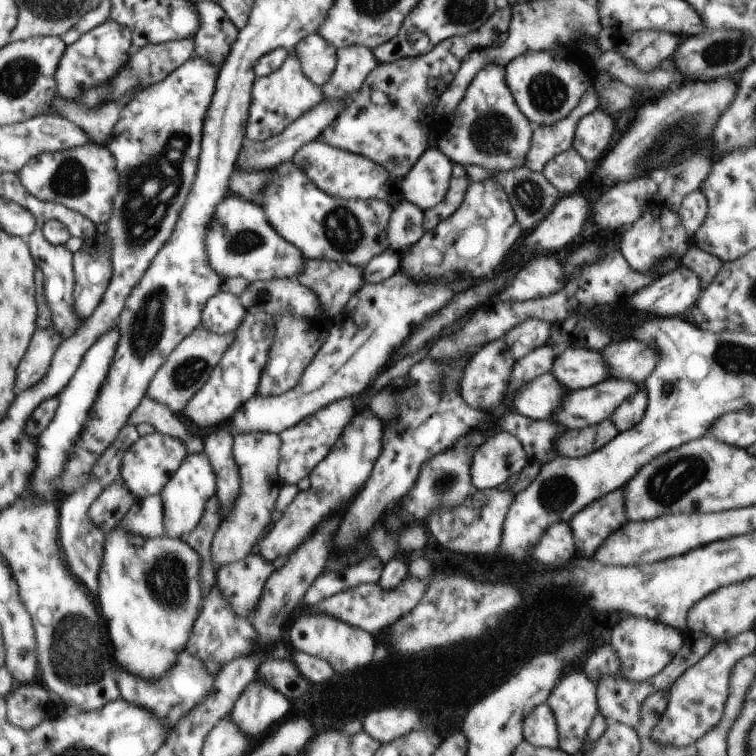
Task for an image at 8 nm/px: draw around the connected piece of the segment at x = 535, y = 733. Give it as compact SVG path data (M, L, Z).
M540 704L529 716L524 726L525 740L544 748L558 748L560 733L558 732L556 714L549 704Z

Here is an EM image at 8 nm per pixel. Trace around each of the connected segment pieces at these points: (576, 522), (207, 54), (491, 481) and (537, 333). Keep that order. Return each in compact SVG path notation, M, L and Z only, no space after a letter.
M624 487L617 491L609 492L608 495L598 499L596 503L589 504L583 508L577 515L570 519L569 526L574 532L574 544L577 545L577 556L594 558L596 551L604 546L604 538L608 540L614 532L618 532L624 524L628 524L626 508L624 508Z
M197 2L196 8L201 17L201 26L193 38L194 54L208 60L208 64L214 64L220 70L230 54L239 30L226 16L219 3Z
M496 433L474 452L470 478L476 489L492 489L514 474L522 474L528 462L528 451L513 433Z
M528 318L506 333L503 340L512 349L516 360L522 360L529 352L542 348L549 340L551 324L545 320Z

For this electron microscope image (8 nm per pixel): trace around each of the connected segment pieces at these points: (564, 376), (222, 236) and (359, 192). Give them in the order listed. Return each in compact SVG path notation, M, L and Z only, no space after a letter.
M568 348L558 356L550 373L570 391L592 388L611 378L602 353L586 348Z
M228 194L226 202L218 204L206 232L206 254L210 268L221 280L242 277L251 282L295 278L305 264L305 255L297 245L286 242L285 237L269 222L261 205L248 202L240 196Z
M318 139L307 142L302 148L299 148L292 161L296 168L302 169L302 172L305 172L306 176L319 189L322 189L322 192L327 192L334 198L344 200L380 199L393 207L402 204L405 199L399 181L393 178L381 164L358 153L324 144Z

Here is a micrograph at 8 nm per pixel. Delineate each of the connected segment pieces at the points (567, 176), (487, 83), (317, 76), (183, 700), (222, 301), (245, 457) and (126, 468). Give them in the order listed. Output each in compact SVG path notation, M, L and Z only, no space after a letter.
M570 148L554 158L552 162L546 163L542 173L546 176L546 180L560 192L561 197L565 197L578 190L579 184L590 176L590 169L584 158Z
M488 64L474 76L458 108L440 118L439 127L436 148L451 161L460 165L479 166L487 172L502 173L526 164L524 158L530 150L535 129L529 118L521 112L506 84L505 68L498 64Z
M310 34L293 48L302 64L304 76L322 87L333 78L337 68L337 48L320 34Z
M180 652L178 654L178 664L174 664L174 668L166 676L158 678L156 682L146 680L142 676L136 676L128 670L124 670L120 675L122 676L120 678L122 696L128 698L129 701L134 700L134 704L138 704L142 708L150 708L170 728L174 728L186 712L190 712L194 706L200 704L210 694L215 681L215 678L212 678L212 674L206 670L202 661L198 657L190 656L187 652Z
M218 291L206 303L200 326L220 336L238 330L246 316L246 308L239 299L230 292Z
M248 432L233 437L233 454L240 466L241 494L232 506L230 514L223 517L222 524L214 534L210 548L210 560L214 574L232 562L245 559L257 549L260 538L264 535L266 526L270 524L270 516L276 504L276 498L284 486L285 481L276 476L276 466L281 462L281 438L279 434L262 434L262 432Z
M160 431L148 434L128 449L122 467L122 480L134 492L136 498L158 496L163 494L168 483L174 478L174 473L186 458L188 458L186 445L182 444L181 439Z

